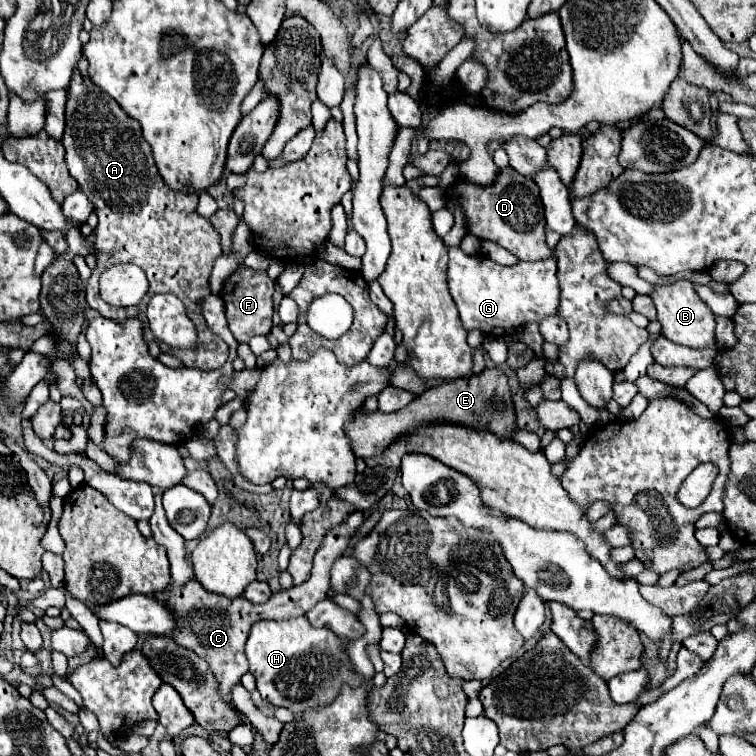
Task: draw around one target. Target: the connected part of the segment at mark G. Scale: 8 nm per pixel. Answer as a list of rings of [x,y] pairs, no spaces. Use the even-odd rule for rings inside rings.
[[[449,248],[449,290],[457,304],[461,324],[465,330],[481,330],[489,336],[511,334],[515,328],[527,322],[541,322],[545,316],[557,314],[559,308],[559,282],[557,282],[557,262],[555,258],[539,262],[517,262],[513,266],[501,266],[487,258],[485,254],[469,256],[461,248]]]

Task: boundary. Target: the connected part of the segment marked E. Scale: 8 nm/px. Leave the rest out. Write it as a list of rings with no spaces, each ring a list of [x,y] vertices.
[[[483,370],[481,374],[467,376],[461,380],[445,382],[437,388],[423,392],[417,400],[407,404],[397,412],[371,412],[363,414],[363,406],[349,416],[349,424],[345,424],[345,434],[349,436],[349,446],[353,454],[359,458],[369,458],[381,454],[395,438],[407,432],[415,432],[419,426],[429,422],[453,422],[471,428],[491,428],[493,434],[499,438],[511,438],[511,430],[515,428],[515,410],[509,392],[507,378],[501,370]]]

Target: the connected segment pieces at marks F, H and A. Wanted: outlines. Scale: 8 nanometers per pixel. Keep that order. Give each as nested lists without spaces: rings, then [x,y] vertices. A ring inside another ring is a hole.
[[[245,264],[225,280],[225,288],[221,290],[221,298],[225,302],[225,314],[229,322],[229,330],[233,332],[237,342],[249,342],[249,338],[263,334],[267,336],[271,332],[271,318],[273,318],[273,290],[275,282],[267,276],[267,272],[253,270]]]
[[[305,616],[287,620],[267,620],[253,624],[245,654],[249,658],[249,672],[257,680],[257,690],[263,700],[273,706],[289,708],[301,714],[309,708],[329,704],[341,684],[361,684],[349,670],[349,656],[341,652],[343,640],[325,628],[313,628]]]
[[[77,68],[73,70],[73,80],[69,86],[71,88],[67,90],[67,122],[63,144],[59,140],[53,140],[45,130],[35,136],[9,136],[3,142],[5,158],[9,162],[27,166],[39,180],[49,186],[53,196],[69,196],[77,188],[81,188],[89,196],[89,200],[93,200],[95,214],[99,216],[99,226],[95,228],[97,266],[87,286],[87,302],[93,310],[97,310],[105,318],[115,320],[123,320],[129,316],[141,318],[145,340],[151,342],[155,340],[155,336],[145,324],[147,302],[155,294],[171,292],[185,304],[197,328],[197,348],[191,348],[187,350],[187,356],[177,358],[189,368],[219,368],[227,360],[227,348],[221,346],[223,342],[217,334],[209,332],[199,306],[201,298],[211,294],[209,274],[213,262],[217,260],[217,256],[221,256],[219,234],[213,230],[207,218],[197,214],[197,194],[175,192],[165,186],[137,120],[127,116],[125,110],[109,94],[97,88],[95,82],[89,76],[83,76]],[[117,262],[137,264],[147,274],[149,292],[139,306],[115,308],[101,300],[99,276]]]

